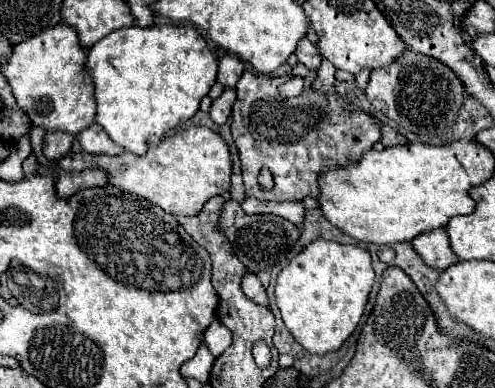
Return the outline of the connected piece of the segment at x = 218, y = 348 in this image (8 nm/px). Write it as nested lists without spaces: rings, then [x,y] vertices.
[[[214,319],[210,327],[204,331],[204,343],[214,357],[220,357],[220,353],[232,345],[232,337],[230,331],[218,319]]]

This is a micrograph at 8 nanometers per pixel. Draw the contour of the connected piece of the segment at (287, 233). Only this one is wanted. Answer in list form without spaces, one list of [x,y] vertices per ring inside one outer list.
[[[230,199],[222,205],[218,223],[220,223],[220,231],[224,233],[224,237],[238,251],[240,263],[250,273],[260,273],[260,271],[272,269],[280,259],[286,257],[286,253],[290,251],[290,247],[296,243],[296,239],[300,235],[296,225],[282,219],[282,217],[276,217],[276,215],[246,215],[240,209],[240,203],[234,201],[234,199]]]

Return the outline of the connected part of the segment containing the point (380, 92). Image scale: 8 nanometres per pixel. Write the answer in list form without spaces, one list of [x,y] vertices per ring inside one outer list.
[[[406,49],[390,65],[374,69],[364,93],[372,107],[386,119],[394,121],[400,129],[422,137],[442,137],[448,133],[464,103],[464,85],[458,75],[442,61],[412,49]]]

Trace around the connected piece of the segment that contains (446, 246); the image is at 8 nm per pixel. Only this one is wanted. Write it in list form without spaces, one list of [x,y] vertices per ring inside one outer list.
[[[434,229],[434,231],[418,235],[416,239],[412,239],[412,247],[428,267],[438,269],[438,271],[444,271],[454,261],[458,261],[452,255],[450,241],[448,241],[444,229]]]

